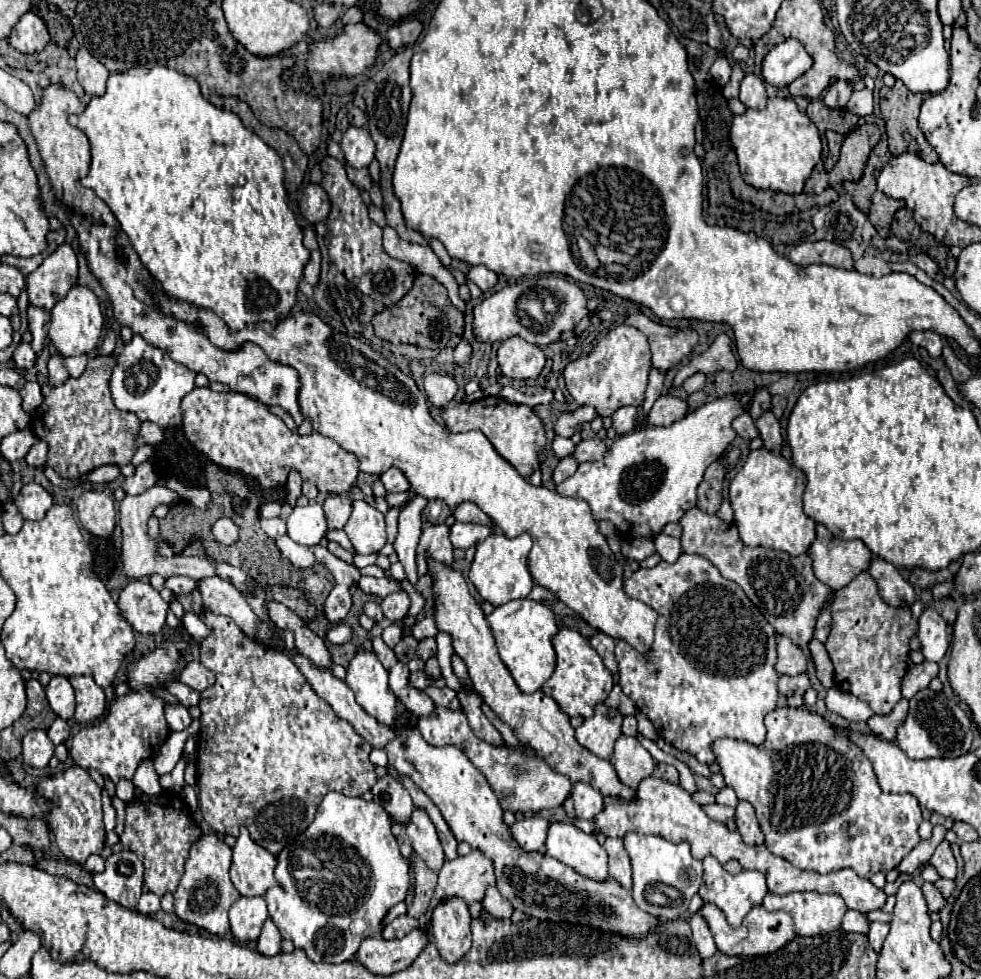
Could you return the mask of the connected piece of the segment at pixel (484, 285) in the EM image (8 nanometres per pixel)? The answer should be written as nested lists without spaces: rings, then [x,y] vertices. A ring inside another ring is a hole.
[[[472,265],[470,271],[468,271],[468,277],[470,277],[482,291],[494,287],[496,281],[498,281],[498,275],[496,275],[494,271],[490,271],[486,265]]]

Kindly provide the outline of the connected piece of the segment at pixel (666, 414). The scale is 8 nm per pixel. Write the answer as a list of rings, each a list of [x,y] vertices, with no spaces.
[[[662,395],[656,399],[654,407],[642,421],[642,425],[672,425],[674,421],[682,419],[686,415],[686,401],[674,397],[674,395]]]

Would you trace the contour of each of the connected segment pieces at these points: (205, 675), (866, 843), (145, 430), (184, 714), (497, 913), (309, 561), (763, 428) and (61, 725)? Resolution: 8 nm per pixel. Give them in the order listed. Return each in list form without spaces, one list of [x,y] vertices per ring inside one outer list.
[[[192,661],[182,669],[180,681],[196,691],[204,691],[206,687],[214,685],[214,673],[210,669],[206,669],[200,661]]]
[[[778,707],[778,709],[774,709],[774,711],[770,711],[766,715],[764,725],[768,729],[768,735],[766,735],[766,741],[762,745],[750,745],[746,741],[736,741],[736,739],[718,739],[718,741],[712,743],[712,751],[716,753],[716,763],[720,765],[720,773],[724,777],[724,783],[736,791],[738,799],[744,799],[744,801],[748,801],[754,807],[756,817],[758,817],[760,827],[762,827],[762,833],[766,835],[766,843],[764,845],[768,847],[770,853],[774,853],[778,857],[784,857],[786,861],[790,861],[792,865],[796,865],[800,869],[814,869],[818,873],[830,873],[830,871],[838,871],[838,869],[844,869],[844,867],[852,867],[858,873],[858,877],[870,879],[878,871],[888,873],[894,867],[898,867],[898,863],[920,843],[918,827],[922,823],[922,813],[920,813],[918,799],[914,799],[914,795],[910,795],[910,793],[884,793],[878,787],[872,763],[862,753],[862,749],[856,747],[846,737],[836,735],[834,727],[828,721],[824,721],[822,717],[818,717],[818,715],[810,713],[810,711],[804,711],[804,709]]]
[[[142,423],[142,429],[138,433],[138,445],[158,445],[164,437],[164,429],[156,423]]]
[[[166,705],[166,721],[172,731],[184,731],[192,723],[192,717],[182,705]]]
[[[494,885],[486,889],[486,897],[484,897],[482,905],[484,905],[486,913],[490,913],[494,919],[510,919],[512,911],[514,911],[510,901],[506,897],[502,897]]]
[[[288,535],[278,537],[278,539],[276,539],[276,545],[278,545],[278,549],[282,551],[282,555],[292,561],[292,565],[296,565],[296,567],[300,567],[300,569],[314,567],[316,557],[314,557],[314,553],[312,553],[310,547],[294,543]]]
[[[764,411],[758,419],[756,419],[756,429],[760,431],[760,437],[764,441],[764,447],[768,451],[778,453],[782,447],[782,433],[780,433],[780,423],[778,419],[772,415],[772,411]]]
[[[56,717],[56,719],[54,719],[54,723],[52,723],[52,725],[50,725],[50,729],[48,729],[48,737],[52,739],[52,743],[54,743],[54,745],[62,743],[62,741],[68,737],[68,733],[70,733],[68,723],[66,723],[64,719],[60,719],[60,717]]]

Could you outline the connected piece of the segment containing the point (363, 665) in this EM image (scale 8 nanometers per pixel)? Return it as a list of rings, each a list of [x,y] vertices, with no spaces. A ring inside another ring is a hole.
[[[358,651],[354,659],[350,659],[346,667],[346,685],[354,691],[356,701],[362,705],[362,709],[378,719],[382,725],[394,725],[396,719],[396,697],[388,689],[388,671],[382,667],[374,651]]]

